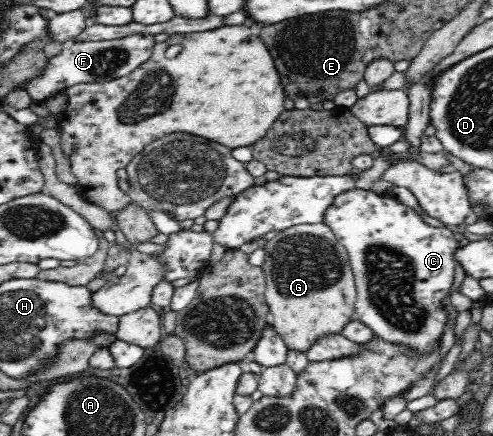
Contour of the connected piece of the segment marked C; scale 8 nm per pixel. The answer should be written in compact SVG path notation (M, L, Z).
M358 188L348 189L348 191L334 196L330 205L325 209L323 222L335 233L337 240L345 247L349 255L349 264L353 273L357 295L354 317L368 325L373 333L380 336L382 340L390 341L393 344L408 344L410 348L414 348L418 350L418 352L422 352L422 354L433 350L433 347L440 341L442 329L444 329L444 321L446 319L446 314L444 314L443 310L444 306L440 304L440 301L449 295L449 292L452 290L452 283L454 283L454 279L456 279L454 267L456 267L456 251L459 249L460 243L456 240L456 237L454 237L454 233L446 227L433 227L424 222L422 216L418 215L418 212L415 212L408 205L400 202L392 194L379 195L376 191Z

